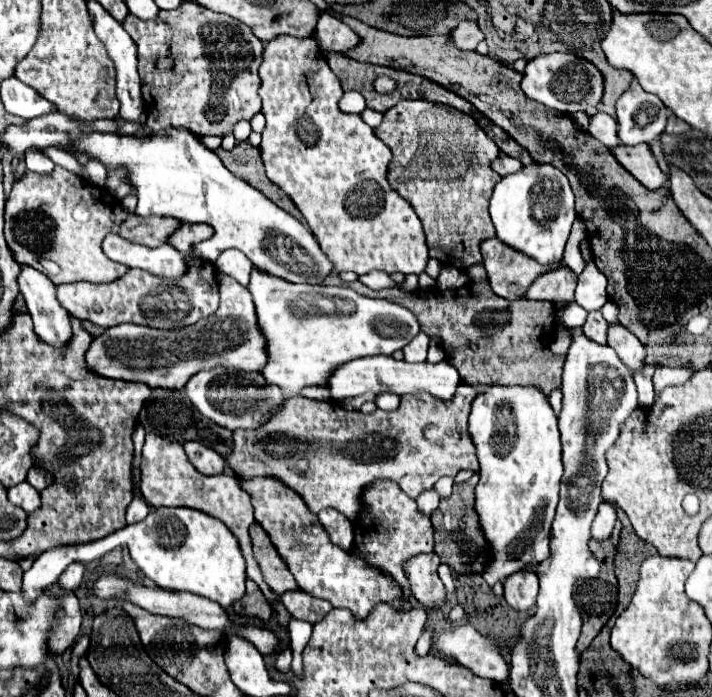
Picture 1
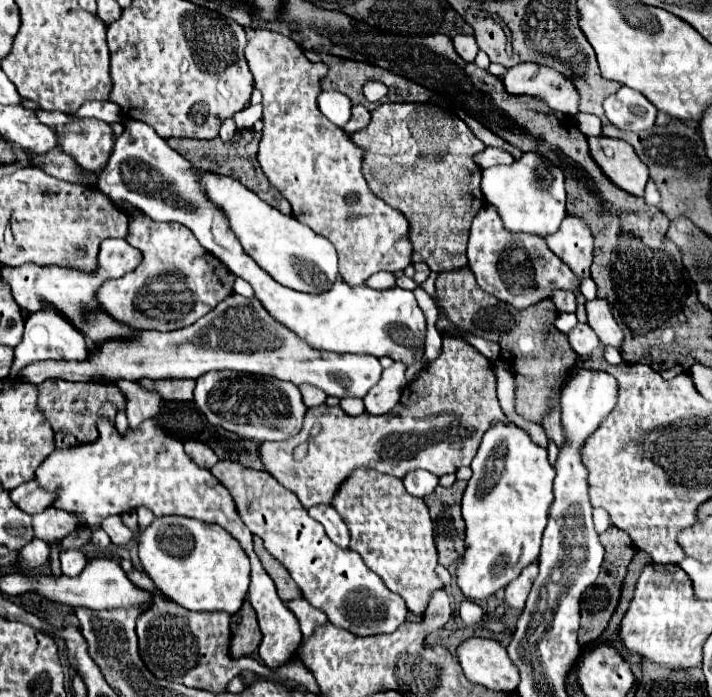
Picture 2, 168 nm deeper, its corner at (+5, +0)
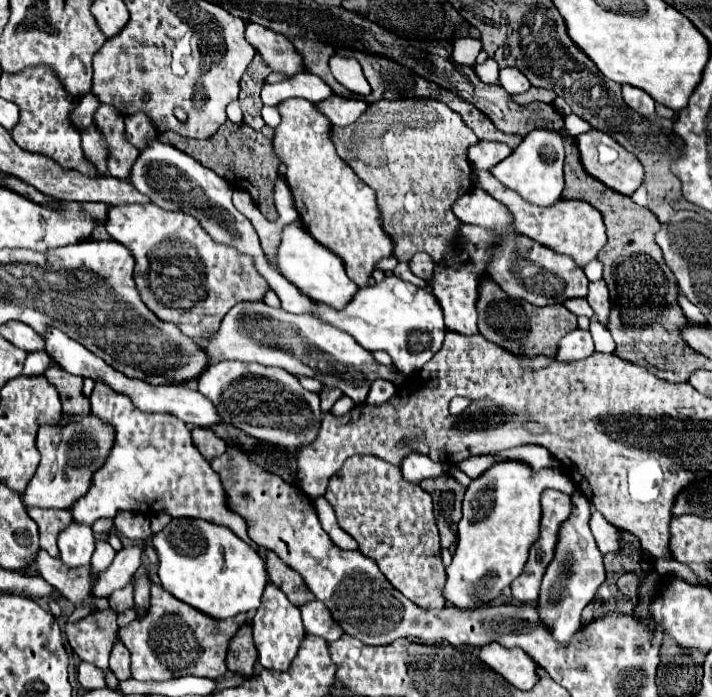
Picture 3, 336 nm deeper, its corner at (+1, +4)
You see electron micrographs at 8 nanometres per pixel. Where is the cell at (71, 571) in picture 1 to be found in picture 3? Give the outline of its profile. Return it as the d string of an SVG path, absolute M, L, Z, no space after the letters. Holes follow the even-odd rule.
M71 523L69 529L61 531L59 541L59 559L67 567L83 567L91 563L91 555L95 549L95 537L91 527Z

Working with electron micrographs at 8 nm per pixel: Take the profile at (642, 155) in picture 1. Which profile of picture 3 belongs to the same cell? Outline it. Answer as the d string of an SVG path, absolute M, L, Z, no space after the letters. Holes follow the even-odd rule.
M591 129L583 135L577 137L577 145L579 145L579 153L581 153L581 163L585 167L587 173L591 173L595 179L599 179L601 183L605 183L607 187L623 193L623 195L633 195L635 189L639 185L643 185L643 165L639 163L639 159L629 153L623 145L619 145L613 137L609 137L605 131L597 131Z

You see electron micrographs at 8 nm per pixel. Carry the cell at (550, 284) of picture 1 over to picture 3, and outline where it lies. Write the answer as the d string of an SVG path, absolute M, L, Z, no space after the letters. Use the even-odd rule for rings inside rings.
M567 299L567 301L563 301L563 305L575 315L585 315L585 317L593 315L593 311L585 299Z

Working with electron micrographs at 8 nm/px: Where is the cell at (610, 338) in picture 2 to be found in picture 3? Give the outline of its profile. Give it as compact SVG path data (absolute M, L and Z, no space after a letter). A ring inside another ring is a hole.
M595 281L595 283L589 283L589 295L587 295L587 301L593 309L593 317L601 323L601 325L607 325L609 323L609 309L611 309L611 303L609 303L609 291L607 291L607 285L605 281Z

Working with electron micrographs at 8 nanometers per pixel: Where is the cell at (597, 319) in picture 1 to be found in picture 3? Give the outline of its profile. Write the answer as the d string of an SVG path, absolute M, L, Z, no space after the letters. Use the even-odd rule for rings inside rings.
M575 329L559 341L559 353L555 359L577 361L577 359L589 357L593 351L595 351L595 345L593 345L591 333L587 329Z

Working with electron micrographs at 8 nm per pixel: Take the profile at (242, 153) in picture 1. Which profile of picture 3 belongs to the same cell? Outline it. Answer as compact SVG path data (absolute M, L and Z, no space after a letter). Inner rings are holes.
M241 125L237 131L223 131L219 129L213 137L209 139L187 139L181 137L179 133L167 131L167 133L159 133L161 141L189 153L193 159L201 161L201 165L209 165L209 169L213 169L217 175L221 175L233 189L243 189L251 195L251 199L255 201L255 205L259 207L259 211L265 215L265 219L275 221L277 219L277 207L273 203L273 191L275 191L275 183L279 179L279 161L273 153L273 129L271 127L263 127L263 131L255 131L247 125Z

